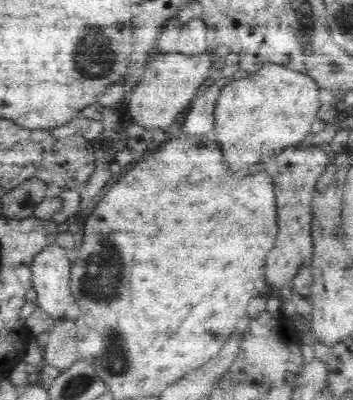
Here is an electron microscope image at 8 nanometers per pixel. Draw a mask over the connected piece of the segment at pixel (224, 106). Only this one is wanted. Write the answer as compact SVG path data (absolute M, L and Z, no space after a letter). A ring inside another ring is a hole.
M267 64L257 73L250 74L245 79L233 81L225 85L214 108L214 129L216 139L220 141L224 161L234 169L250 167L263 157L276 155L284 148L295 146L311 134L311 127L317 119L316 113L320 107L318 86L307 74L290 70L287 66Z

